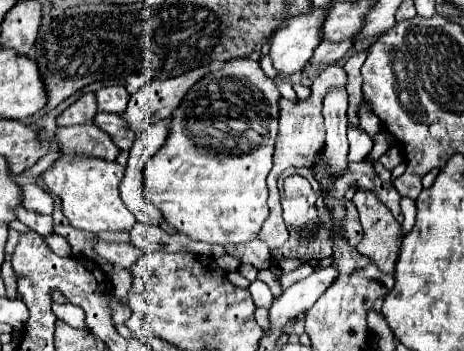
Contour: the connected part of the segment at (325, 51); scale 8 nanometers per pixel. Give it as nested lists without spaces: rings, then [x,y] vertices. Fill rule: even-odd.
[[[323,40],[317,48],[315,48],[315,54],[311,56],[309,60],[309,66],[319,66],[319,64],[335,64],[339,62],[345,52],[351,48],[351,40],[343,40],[343,42],[327,42]]]

